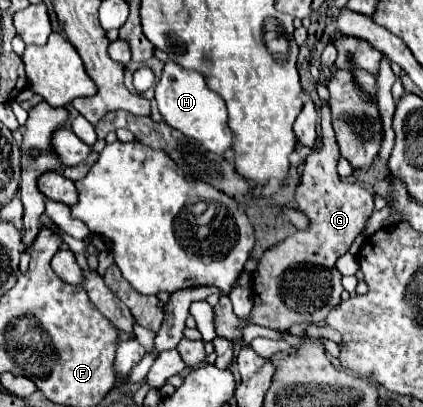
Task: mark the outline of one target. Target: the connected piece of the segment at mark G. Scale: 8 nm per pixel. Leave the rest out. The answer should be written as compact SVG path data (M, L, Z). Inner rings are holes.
M321 100L321 142L309 154L301 184L295 190L297 210L309 218L305 230L297 230L283 242L267 248L253 274L253 308L249 318L239 318L233 312L229 296L221 296L215 306L215 330L217 336L231 340L237 346L245 346L243 328L247 324L259 324L269 328L287 330L291 324L325 320L329 310L341 302L341 274L335 268L335 260L347 252L351 242L361 234L369 216L373 214L373 196L357 182L343 182L337 174L337 160L341 158L335 134L331 128L331 110L327 100Z

